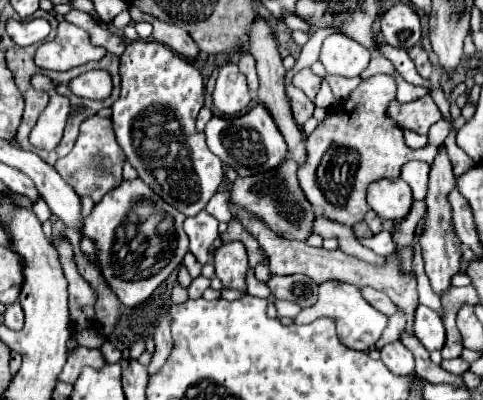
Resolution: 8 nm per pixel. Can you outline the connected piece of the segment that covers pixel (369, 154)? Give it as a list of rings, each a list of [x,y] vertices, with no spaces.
[[[372,75],[368,79],[364,79],[350,95],[346,101],[342,101],[336,109],[332,109],[328,113],[328,117],[306,137],[306,151],[308,151],[308,161],[298,167],[298,181],[300,181],[300,189],[304,193],[304,197],[308,197],[308,201],[312,205],[316,205],[316,209],[320,209],[328,219],[340,221],[344,225],[354,225],[358,221],[364,219],[366,211],[368,211],[368,203],[366,203],[366,187],[376,181],[376,179],[398,179],[400,177],[400,169],[406,161],[410,159],[420,159],[426,163],[432,163],[438,147],[444,143],[444,139],[448,137],[450,129],[460,129],[466,119],[452,119],[452,123],[448,121],[438,121],[434,127],[430,127],[428,133],[428,145],[422,149],[410,149],[404,143],[402,131],[396,127],[396,123],[388,117],[388,105],[390,101],[396,97],[396,81],[390,75]]]

